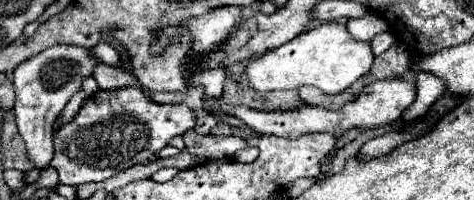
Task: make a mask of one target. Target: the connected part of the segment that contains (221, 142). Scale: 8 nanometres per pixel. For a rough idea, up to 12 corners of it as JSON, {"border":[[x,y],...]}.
{"border":[[185,135],[185,149],[199,161],[233,159],[249,143],[241,137]]}

